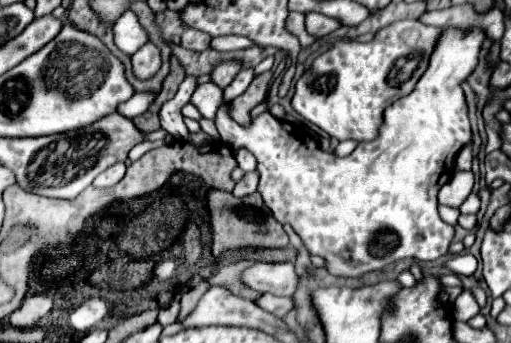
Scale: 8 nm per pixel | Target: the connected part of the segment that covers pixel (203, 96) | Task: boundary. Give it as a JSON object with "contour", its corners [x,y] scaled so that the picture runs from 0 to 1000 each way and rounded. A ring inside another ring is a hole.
{"contour":[[[391,245],[384,262],[380,262],[380,286],[376,286],[376,303],[391,321],[391,332],[399,344],[421,347],[431,309],[431,292],[434,292],[434,262],[431,251],[423,245]]]}

